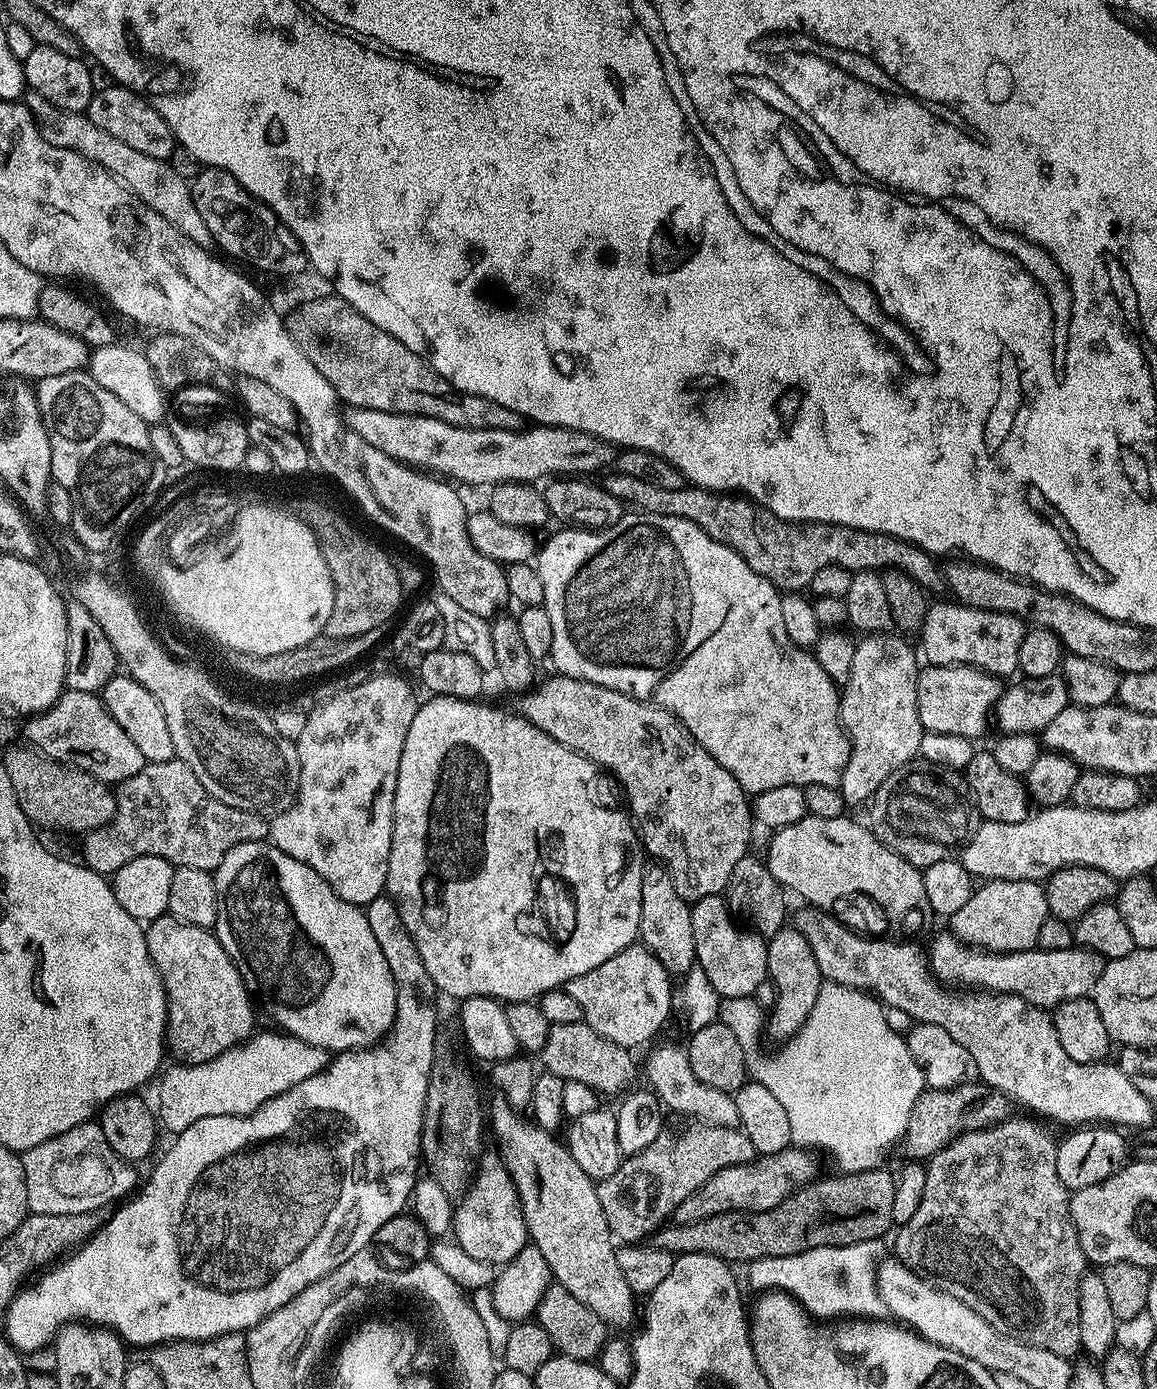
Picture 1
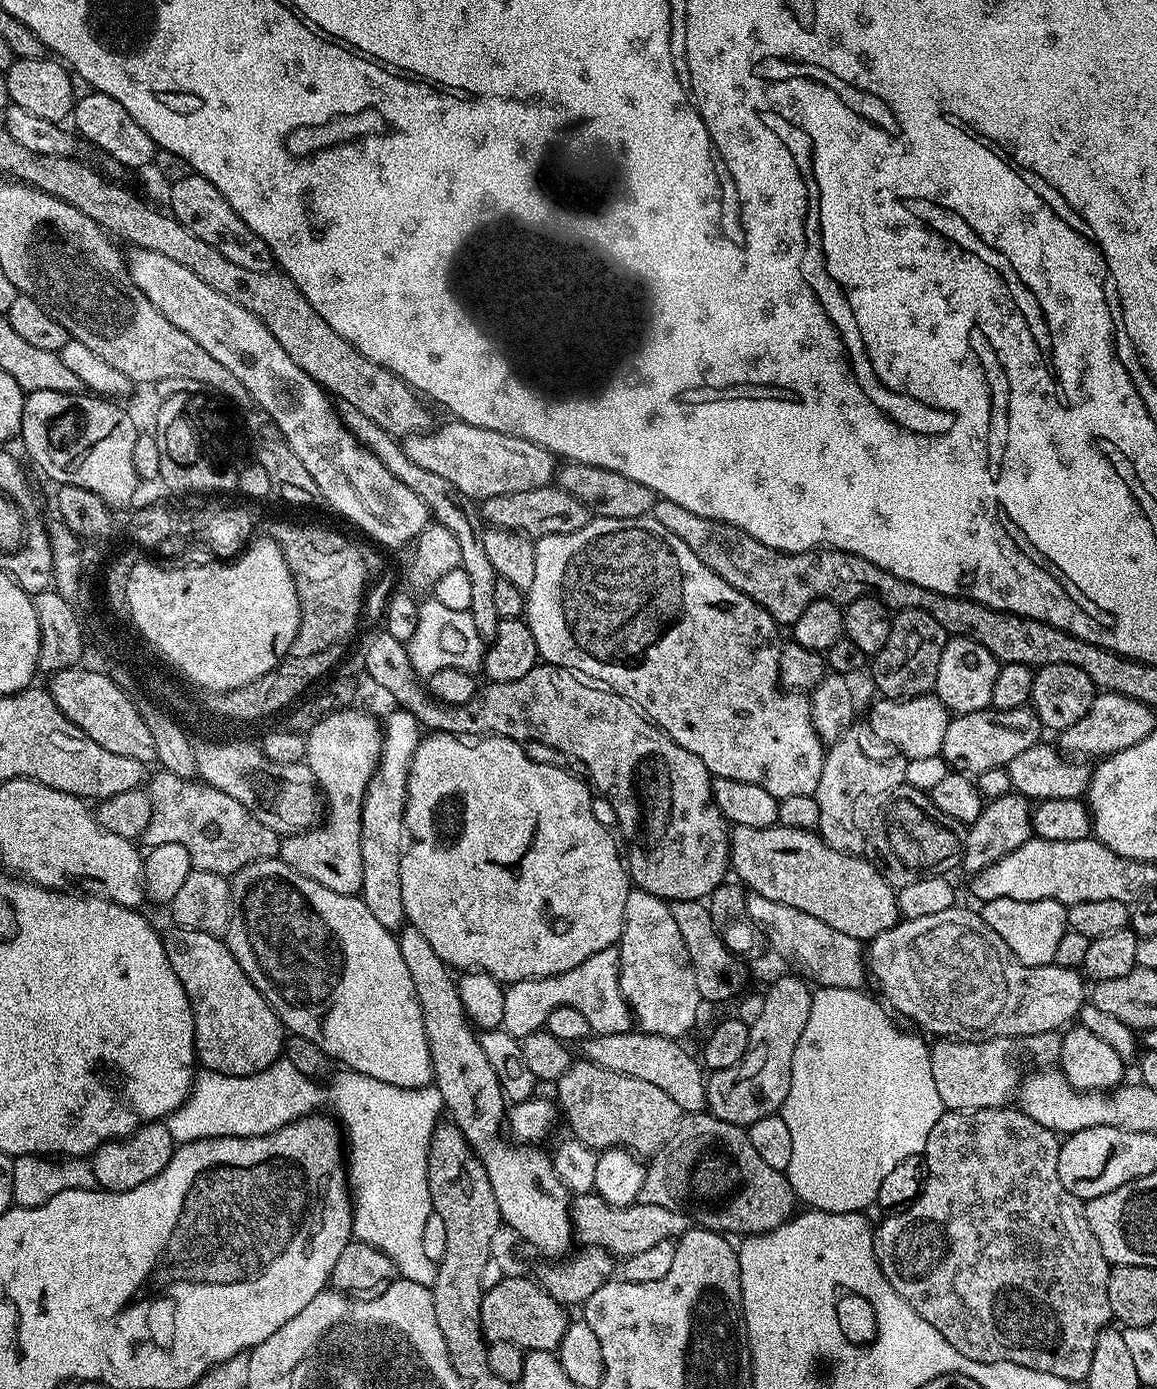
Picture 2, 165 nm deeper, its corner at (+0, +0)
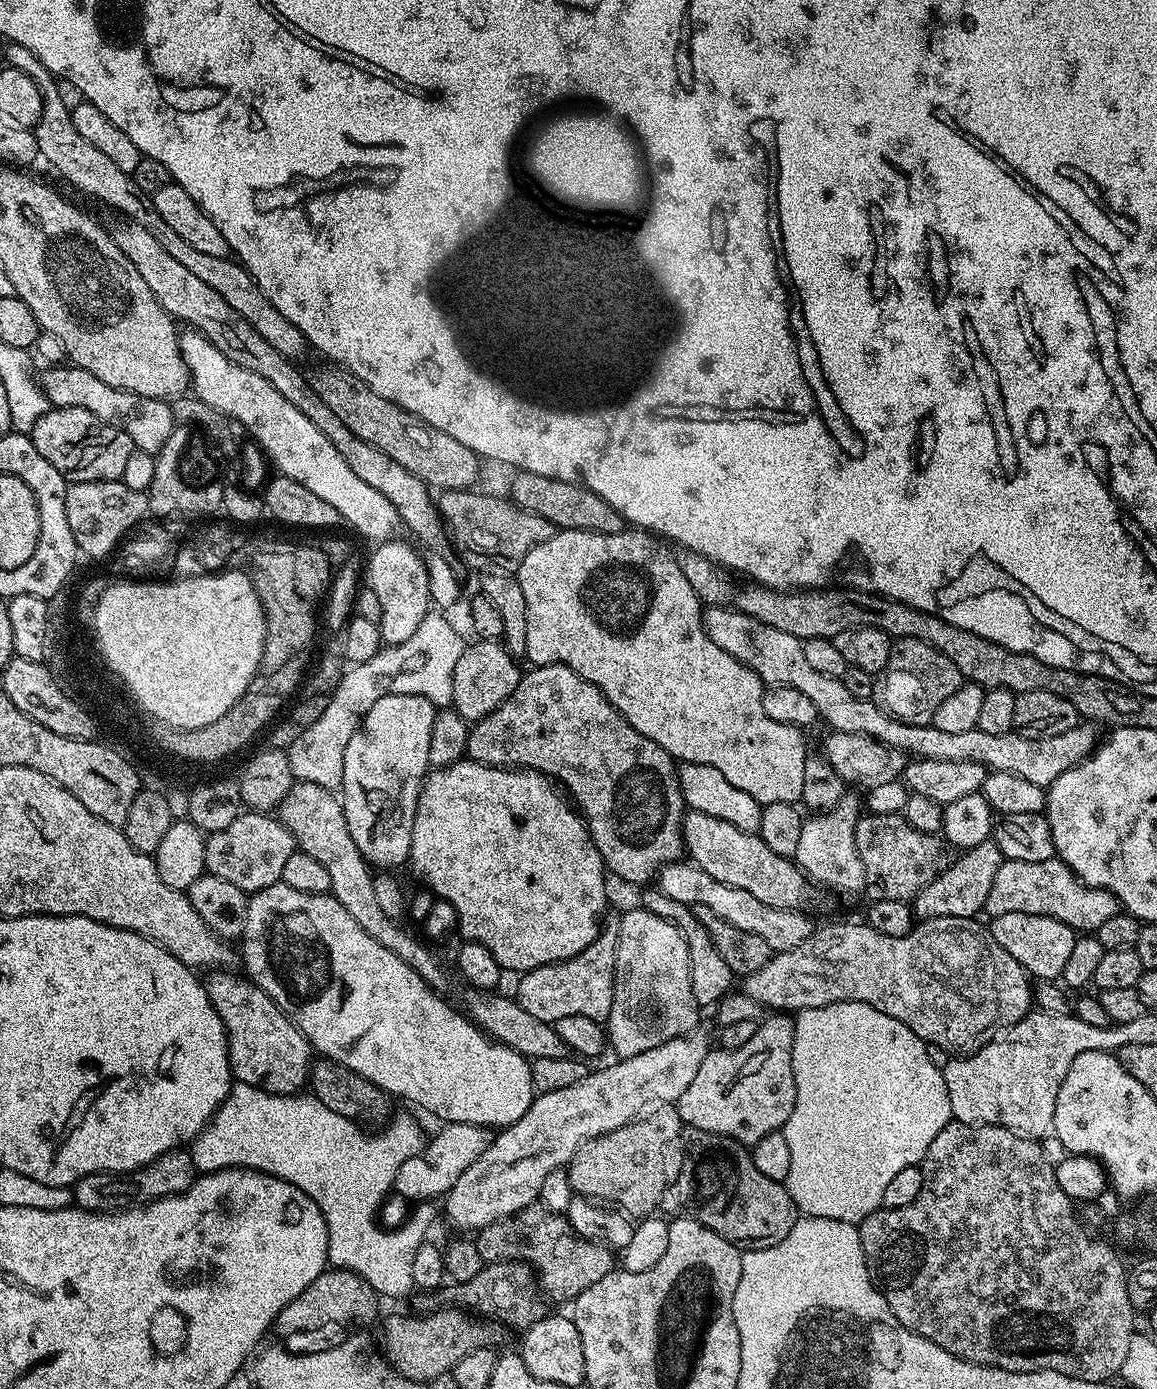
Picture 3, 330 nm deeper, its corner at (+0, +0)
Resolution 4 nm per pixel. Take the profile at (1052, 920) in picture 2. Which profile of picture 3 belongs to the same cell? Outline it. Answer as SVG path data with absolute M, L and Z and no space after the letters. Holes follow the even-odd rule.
M1015 912L991 917L990 927L994 934L994 942L998 942L998 946L1002 946L1002 950L1006 950L1010 958L1014 958L1014 962L1023 966L1029 977L1037 981L1053 982L1063 977L1066 962L1074 950L1074 942L1078 935L1073 928L1066 926L1066 922L1058 922L1058 918L1053 916Z

